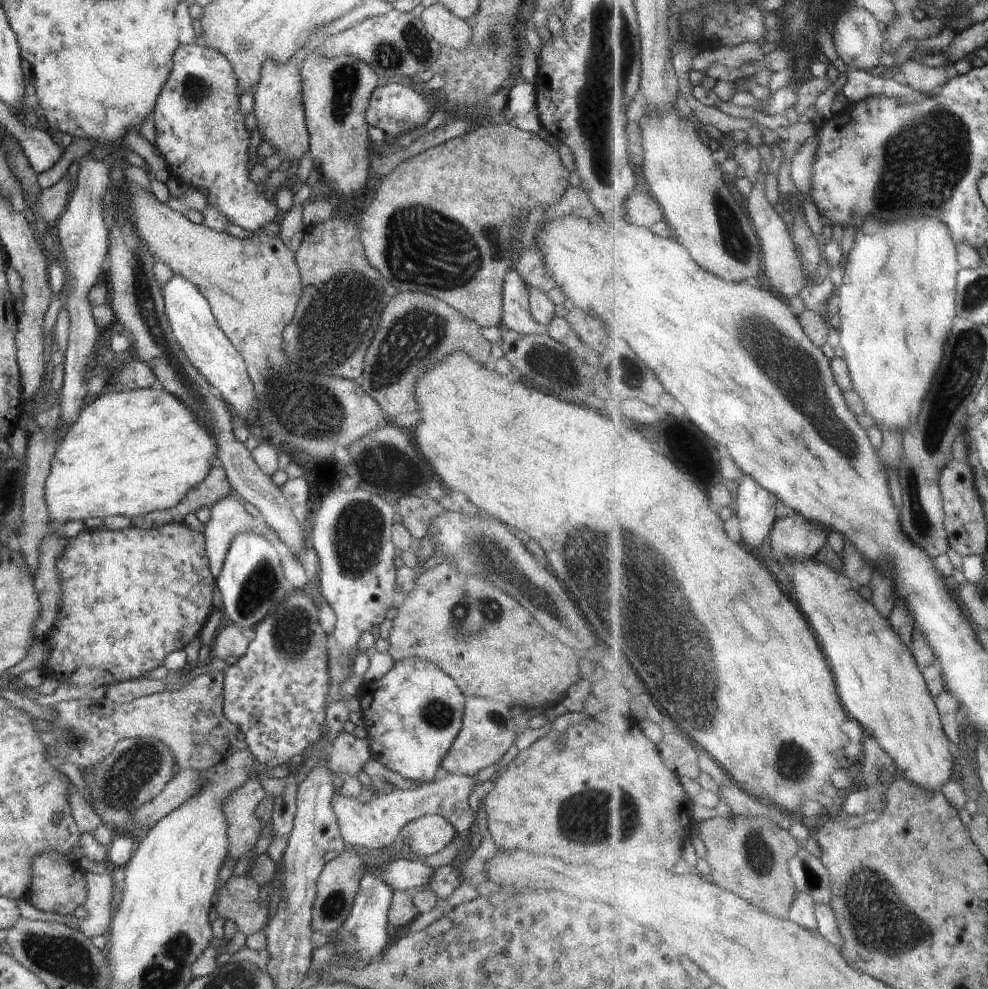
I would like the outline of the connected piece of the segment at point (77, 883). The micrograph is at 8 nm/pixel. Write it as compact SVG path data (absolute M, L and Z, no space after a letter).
M49 850L31 860L31 881L26 894L26 901L38 910L57 912L71 916L87 899L85 871L74 859L62 856L57 850Z

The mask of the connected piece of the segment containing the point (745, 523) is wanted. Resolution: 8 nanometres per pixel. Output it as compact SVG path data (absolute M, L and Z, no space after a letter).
M752 476L742 478L738 485L738 517L741 532L753 548L760 546L774 530L778 516L777 494L772 494Z

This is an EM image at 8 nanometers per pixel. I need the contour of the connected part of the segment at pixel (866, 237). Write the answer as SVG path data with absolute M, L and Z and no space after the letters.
M872 218L857 231L854 247L844 263L844 282L838 288L839 346L850 368L852 387L863 400L866 413L877 426L904 434L919 423L958 316L958 272L962 268L958 264L957 244L948 226L936 218L910 218L890 226L882 226Z

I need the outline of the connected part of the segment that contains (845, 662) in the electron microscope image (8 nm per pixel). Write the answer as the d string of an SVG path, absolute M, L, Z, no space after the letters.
M796 557L788 562L786 568L794 582L794 592L800 596L800 606L816 628L824 650L830 654L828 658L832 660L832 666L838 674L840 694L850 714L856 716L866 728L874 730L874 736L898 762L900 772L906 770L906 776L927 791L942 791L943 786L954 779L954 756L950 750L950 738L946 736L936 698L932 696L912 650L894 630L891 619L884 618L872 601L860 594L861 584L858 581L834 570L832 565L824 561L814 557Z

